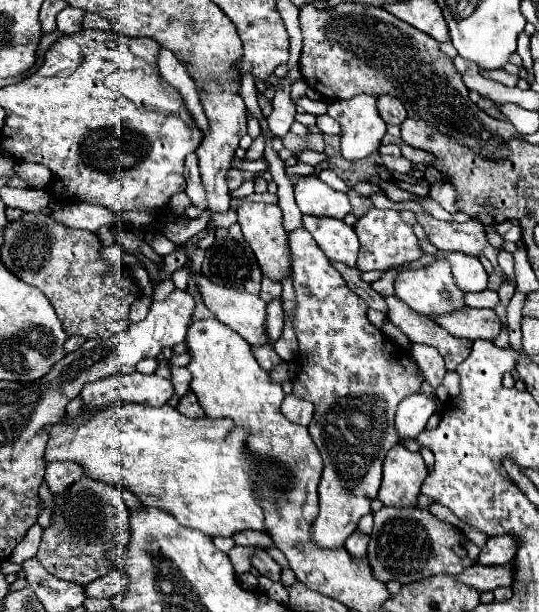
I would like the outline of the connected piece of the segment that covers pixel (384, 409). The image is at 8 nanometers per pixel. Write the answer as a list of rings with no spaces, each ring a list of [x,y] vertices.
[[[304,228],[290,232],[290,254],[294,268],[294,290],[296,290],[296,336],[300,344],[300,360],[298,374],[292,378],[292,394],[310,400],[314,404],[314,420],[308,430],[312,440],[316,442],[322,460],[324,472],[318,484],[320,496],[320,514],[312,524],[312,538],[322,548],[338,548],[344,540],[356,530],[358,520],[364,514],[370,514],[370,502],[376,498],[380,482],[382,482],[382,462],[388,450],[398,442],[398,434],[394,432],[394,412],[396,406],[420,392],[422,374],[412,360],[410,352],[384,336],[366,316],[366,302],[350,292],[340,272],[330,264],[324,252],[314,244],[314,238]]]

